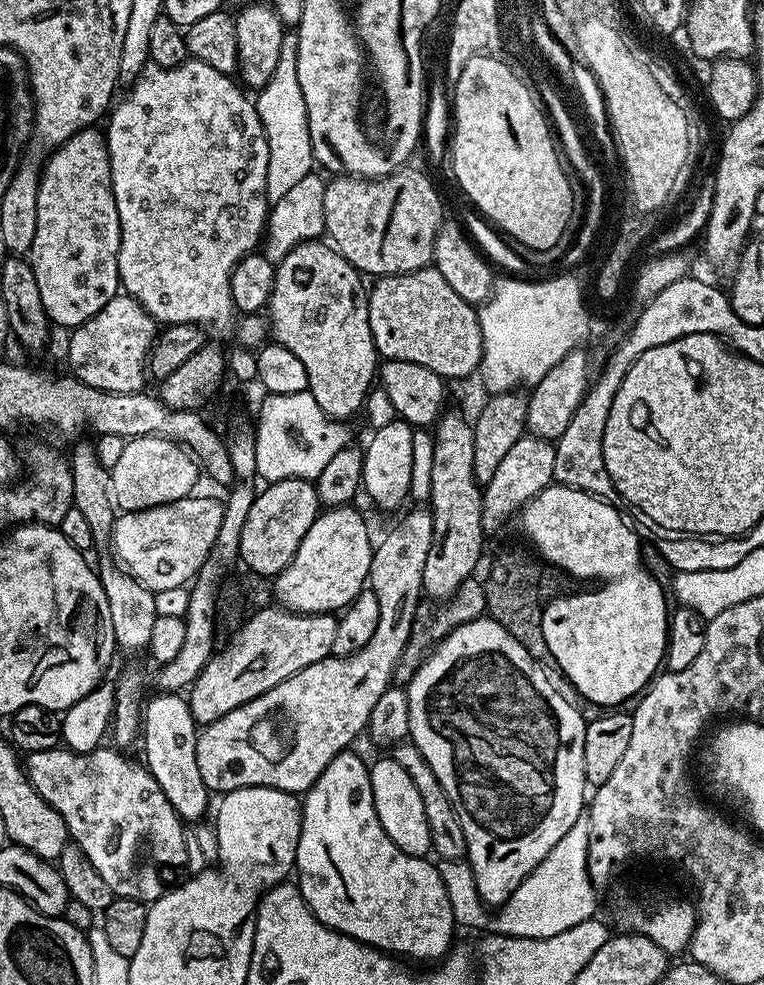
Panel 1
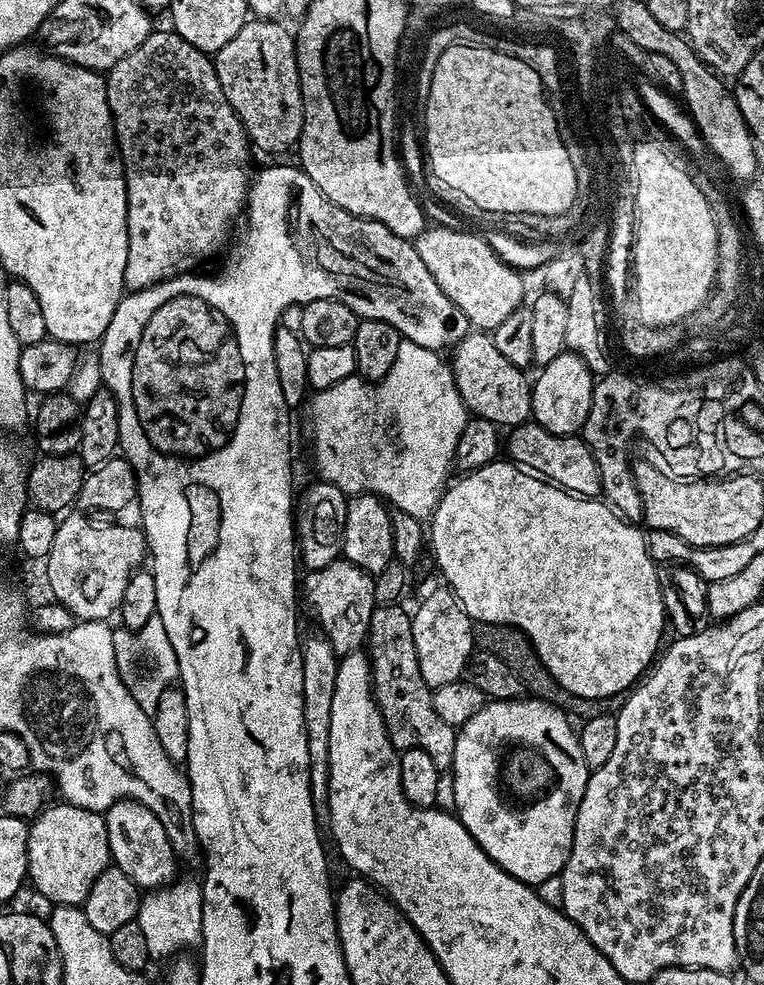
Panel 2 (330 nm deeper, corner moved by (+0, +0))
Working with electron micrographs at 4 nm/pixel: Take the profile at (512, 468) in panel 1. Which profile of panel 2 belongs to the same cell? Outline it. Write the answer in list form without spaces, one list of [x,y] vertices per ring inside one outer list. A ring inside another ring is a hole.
[[[567,350],[543,365],[539,372],[540,377],[532,384],[532,420],[550,430],[550,434],[577,435],[590,414],[594,373],[582,358]]]

